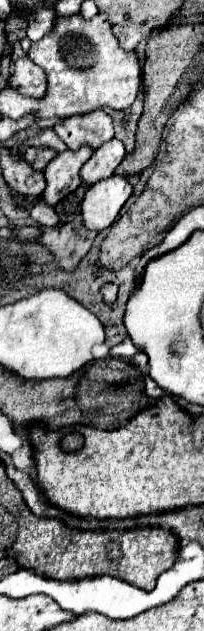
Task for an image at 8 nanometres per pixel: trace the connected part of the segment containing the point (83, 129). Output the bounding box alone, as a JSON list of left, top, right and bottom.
[55,110,113,150]

